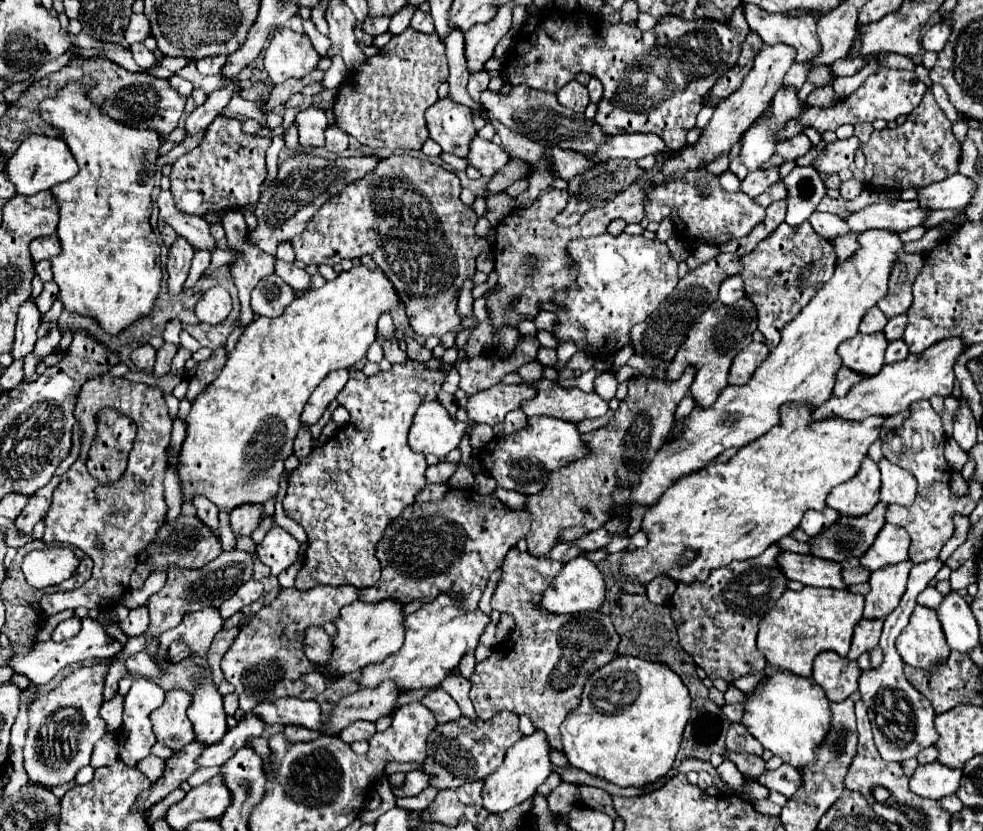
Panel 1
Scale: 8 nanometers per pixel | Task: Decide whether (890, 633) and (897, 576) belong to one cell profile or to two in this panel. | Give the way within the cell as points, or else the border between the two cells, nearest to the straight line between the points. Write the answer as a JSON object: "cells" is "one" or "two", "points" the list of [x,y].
{"cells":"two","points":[[884,620],[901,602],[907,588],[909,573],[914,564]]}

